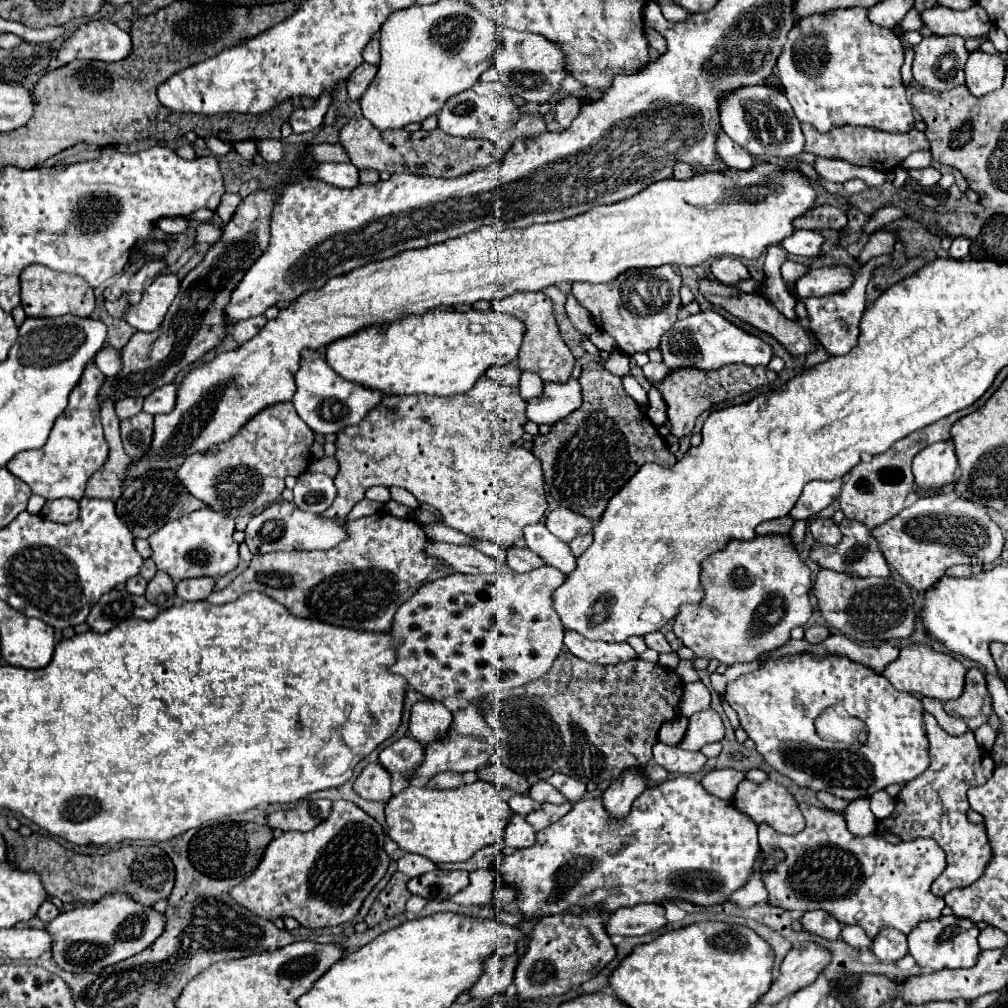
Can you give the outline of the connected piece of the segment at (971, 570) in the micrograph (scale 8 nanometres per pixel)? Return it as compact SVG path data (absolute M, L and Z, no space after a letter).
M958 565L958 567L952 567L952 569L948 569L948 577L972 577L972 575L976 575L976 573L980 573L982 571L982 567L972 567L972 565Z

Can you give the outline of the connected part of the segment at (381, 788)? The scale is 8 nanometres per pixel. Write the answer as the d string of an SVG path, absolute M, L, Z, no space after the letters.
M380 763L368 765L368 767L360 773L360 777L356 779L354 791L356 791L362 799L366 799L366 801L386 803L386 801L392 797L388 771L384 771L384 767L380 767Z

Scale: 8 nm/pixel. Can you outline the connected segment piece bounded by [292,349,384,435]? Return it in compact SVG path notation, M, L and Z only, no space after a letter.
M314 349L302 351L300 369L296 371L294 381L296 381L296 393L294 393L292 403L296 407L296 413L318 435L332 435L332 433L342 431L348 425L358 425L384 399L384 393L380 391L342 379L324 361L324 355Z

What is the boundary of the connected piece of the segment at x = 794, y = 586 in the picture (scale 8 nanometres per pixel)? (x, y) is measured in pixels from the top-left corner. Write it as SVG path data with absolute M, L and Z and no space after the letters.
M770 533L760 535L750 541L730 541L724 553L716 553L716 557L708 557L702 565L702 585L704 585L704 601L698 605L684 605L674 619L674 633L686 647L694 651L696 657L718 659L724 665L754 661L756 655L764 651L778 649L790 639L790 631L798 625L806 625L812 615L810 607L810 569L802 561L798 549L794 547L790 535Z

